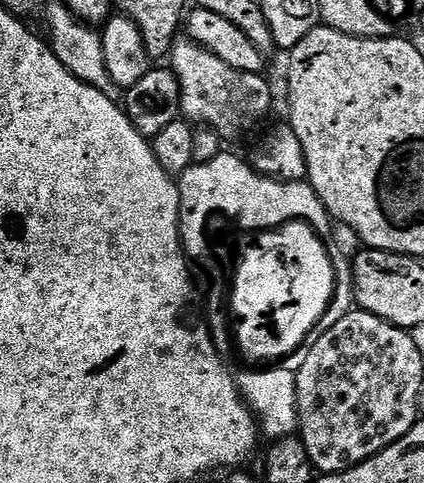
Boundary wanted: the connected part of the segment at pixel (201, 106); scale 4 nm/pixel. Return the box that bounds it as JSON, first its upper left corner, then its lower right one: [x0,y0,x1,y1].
[170,37,272,137]

